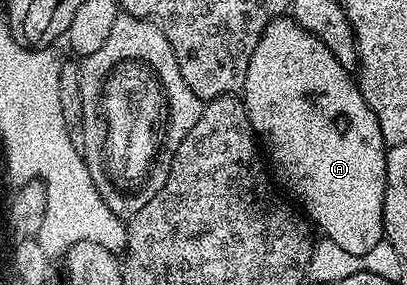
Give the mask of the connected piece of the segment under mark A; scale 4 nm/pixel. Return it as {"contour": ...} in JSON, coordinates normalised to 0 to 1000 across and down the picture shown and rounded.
{"contour":[[[686,56],[654,88],[654,109],[644,116],[639,140],[629,154],[629,175],[619,182],[619,211],[609,225],[609,253],[604,256],[600,354],[609,393],[609,421],[619,435],[627,474],[639,488],[658,554],[658,537],[663,537],[666,561],[678,579],[693,582],[695,604],[703,607],[705,646],[732,677],[732,695],[742,705],[744,726],[740,723],[740,733],[747,740],[749,761],[779,804],[784,793],[791,804],[789,818],[799,832],[816,839],[826,856],[835,856],[835,870],[845,870],[845,884],[902,891],[914,884],[914,870],[924,870],[924,856],[941,846],[943,835],[939,733],[943,730],[943,646],[948,642],[948,526],[939,495],[934,435],[924,421],[914,379],[904,379],[904,365],[880,305],[872,263],[862,249],[857,260],[850,242],[855,242],[853,221],[826,211],[821,186],[774,119],[732,88],[720,63]]]}

